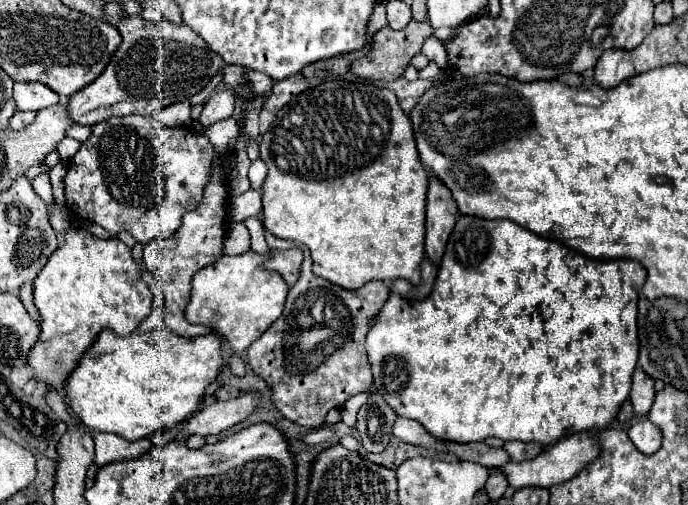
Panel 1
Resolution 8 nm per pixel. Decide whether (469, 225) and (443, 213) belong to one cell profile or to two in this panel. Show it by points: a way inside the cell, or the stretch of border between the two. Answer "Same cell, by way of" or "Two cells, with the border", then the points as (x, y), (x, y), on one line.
Two cells, with the border (438, 267), (442, 263), (447, 242), (449, 241), (451, 234), (453, 233), (455, 224), (457, 223), (458, 217), (460, 215)

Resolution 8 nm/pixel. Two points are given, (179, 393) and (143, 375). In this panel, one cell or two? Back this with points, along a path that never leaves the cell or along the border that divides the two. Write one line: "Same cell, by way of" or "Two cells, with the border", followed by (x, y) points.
Same cell, by way of (174, 386), (157, 369)

